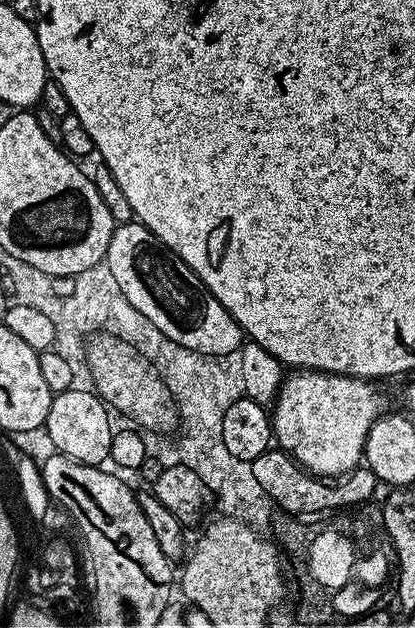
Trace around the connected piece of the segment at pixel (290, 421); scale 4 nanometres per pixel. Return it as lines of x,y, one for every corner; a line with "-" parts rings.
312,368
292,371
283,380
278,396
273,401
271,427
274,443
289,453
300,468
307,469
313,476
320,478
346,476
364,463
363,448
367,444
369,430
379,421
380,416
384,415
383,396
379,393
379,387
378,383
356,376
342,376

